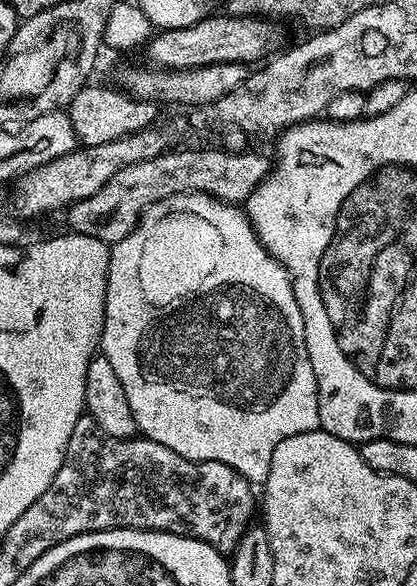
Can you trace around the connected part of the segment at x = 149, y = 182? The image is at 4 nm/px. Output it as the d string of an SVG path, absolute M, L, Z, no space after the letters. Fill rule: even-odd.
M150 158L119 170L93 197L82 199L68 208L68 228L74 234L97 237L108 245L119 243L139 222L145 208L155 203L155 195L161 200L167 197L167 171L155 179L155 167L163 167L163 163L155 163Z

